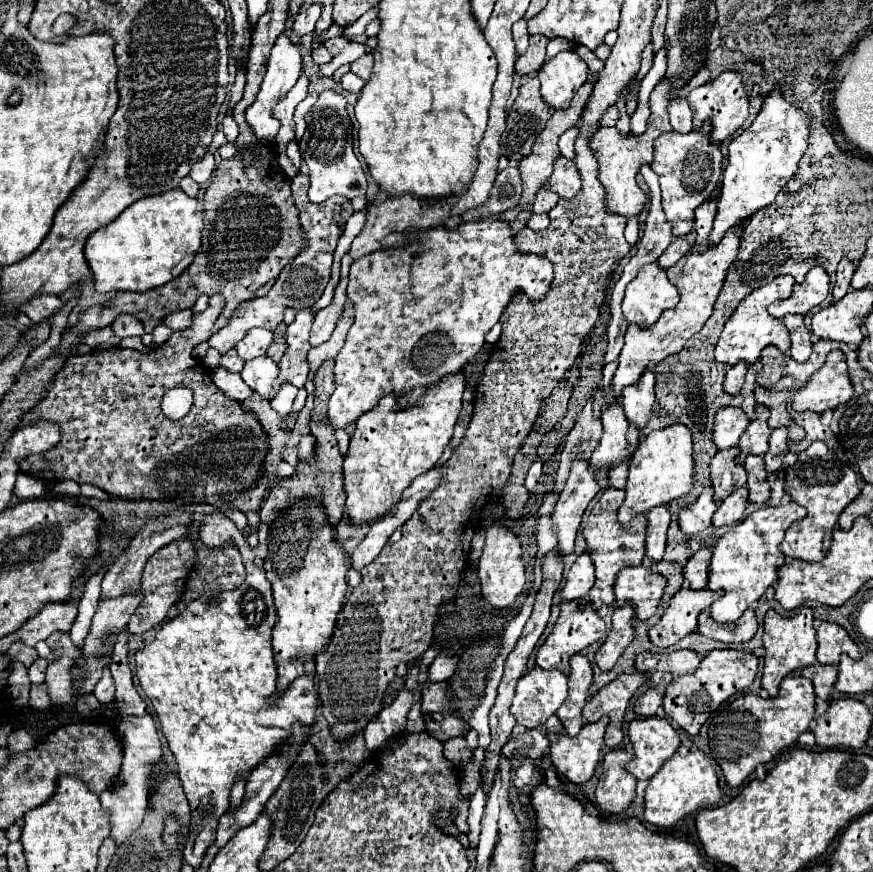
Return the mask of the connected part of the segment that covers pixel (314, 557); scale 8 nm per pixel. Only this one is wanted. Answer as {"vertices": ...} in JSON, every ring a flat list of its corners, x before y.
{"vertices":[[298,502,288,508,270,526,268,540,264,568,266,578,272,584,278,616,272,630,278,682,276,692,268,696,268,702,276,702,296,678,306,674,308,662,316,658,316,652,322,652,328,646,332,628,336,626,336,616,348,590,346,572,350,570,350,556,340,548,334,528,328,524,316,502]]}

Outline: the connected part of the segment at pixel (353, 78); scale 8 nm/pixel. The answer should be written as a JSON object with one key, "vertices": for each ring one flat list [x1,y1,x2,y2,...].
{"vertices":[[348,72,348,74,344,74,342,76,342,88,344,90,348,90,348,92,354,92,354,94,358,94,362,88,364,88,364,80,360,78,360,76,356,76,356,74,352,74,352,72]]}

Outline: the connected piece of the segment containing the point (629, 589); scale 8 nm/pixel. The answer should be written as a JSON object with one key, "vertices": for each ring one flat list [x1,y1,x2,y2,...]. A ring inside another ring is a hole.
{"vertices":[[628,566,620,570,614,584,616,606,630,604,636,612,636,618,648,620,656,614,666,584,668,580,658,572,652,572,644,566]]}

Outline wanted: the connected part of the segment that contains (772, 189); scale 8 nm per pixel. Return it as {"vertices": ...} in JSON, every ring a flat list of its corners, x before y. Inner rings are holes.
{"vertices":[[774,90,770,96,766,96,756,120,740,136,730,140,728,164,724,168,722,190,718,196,718,212,708,238,710,244,718,244,728,230,740,226,760,208,768,206,782,190,782,186,786,186,806,150,808,122,810,118,802,110,788,104,780,96,780,90]]}

